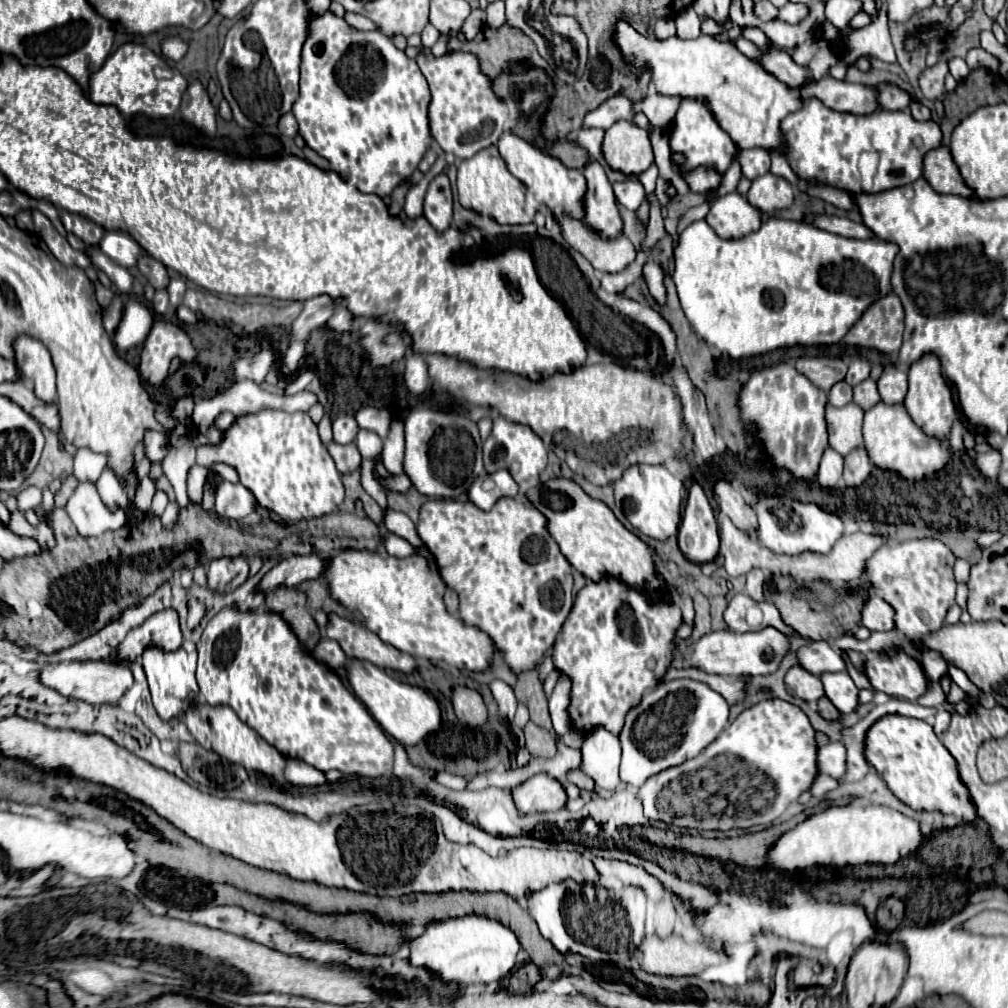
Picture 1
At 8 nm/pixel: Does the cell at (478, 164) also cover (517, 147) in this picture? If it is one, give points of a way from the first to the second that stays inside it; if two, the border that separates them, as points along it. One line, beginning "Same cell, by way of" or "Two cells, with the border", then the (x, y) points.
Two cells, with the border (496, 145), (499, 148), (501, 157), (507, 163), (509, 171), (544, 203), (545, 209)

